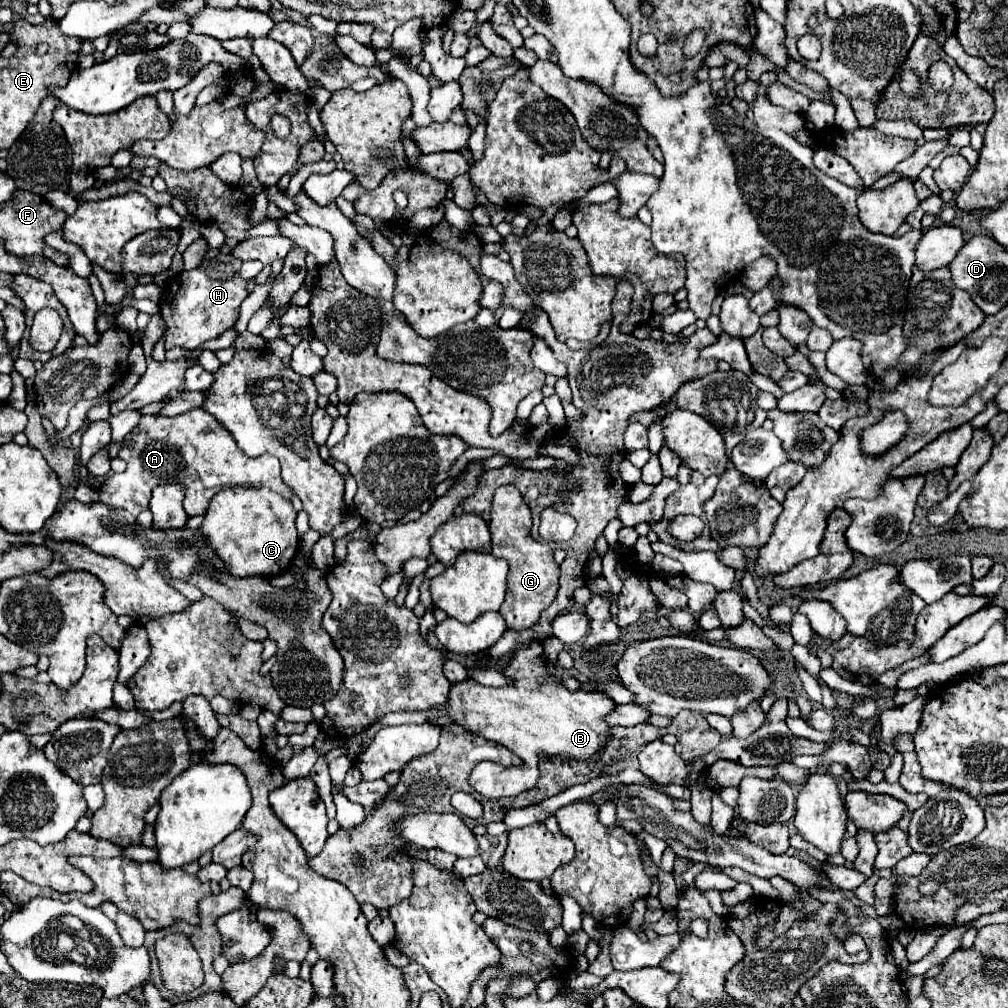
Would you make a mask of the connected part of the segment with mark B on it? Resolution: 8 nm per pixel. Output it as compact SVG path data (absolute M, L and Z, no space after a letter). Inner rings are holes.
M531 643L529 647L519 649L505 669L505 675L513 677L515 685L485 687L473 679L451 685L449 709L443 709L443 715L467 727L467 731L473 731L489 741L507 747L523 759L523 767L479 763L471 771L469 785L487 799L515 797L521 791L535 787L541 755L547 759L565 761L595 761L607 747L611 725L605 721L605 717L615 709L613 699L603 693L571 693L561 683L553 683L543 677L545 665L547 659L543 657L541 643ZM539 679L543 681L543 685L537 685Z

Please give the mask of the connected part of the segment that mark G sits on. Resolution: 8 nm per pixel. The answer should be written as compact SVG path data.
M503 485L495 491L493 495L493 507L491 507L491 521L489 521L489 529L491 529L491 555L493 557L503 557L509 563L509 577L507 577L507 595L505 601L499 609L499 613L503 615L507 629L509 631L525 631L529 627L533 627L539 621L541 611L555 599L557 595L557 587L559 587L559 565L553 561L553 549L535 541L531 537L531 511L527 507L527 503L523 501L521 493L517 487L513 485Z

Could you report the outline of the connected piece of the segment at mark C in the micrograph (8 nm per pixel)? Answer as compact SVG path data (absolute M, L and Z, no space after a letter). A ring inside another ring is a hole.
M245 487L223 489L209 503L203 525L201 525L201 533L207 541L207 545L215 549L215 555L223 561L225 569L231 575L235 575L235 577L277 577L277 575L283 575L291 567L291 561L297 553L299 537L297 537L297 529L295 529L295 517L297 517L297 513L295 513L291 501L283 499L281 495L275 495L273 491L267 491L265 487L261 487L261 489L245 489Z

